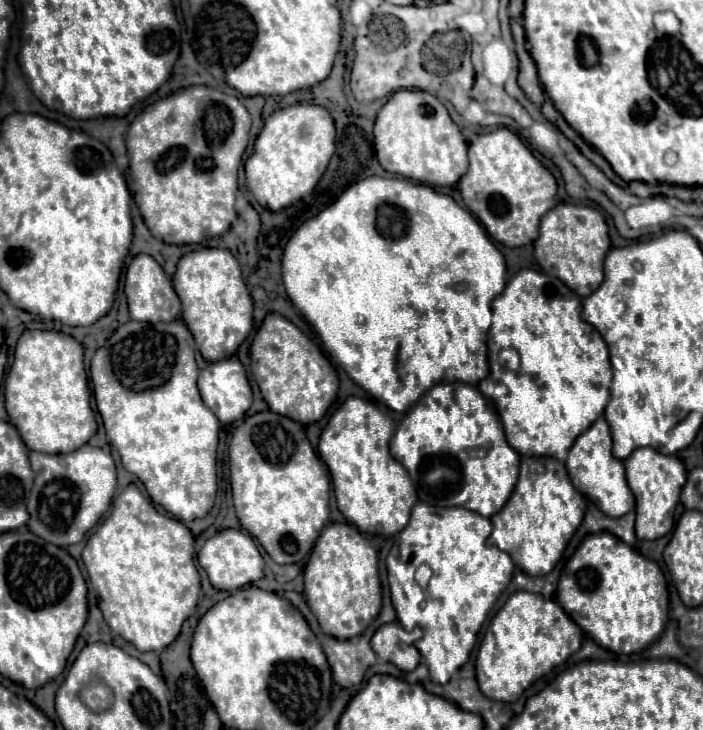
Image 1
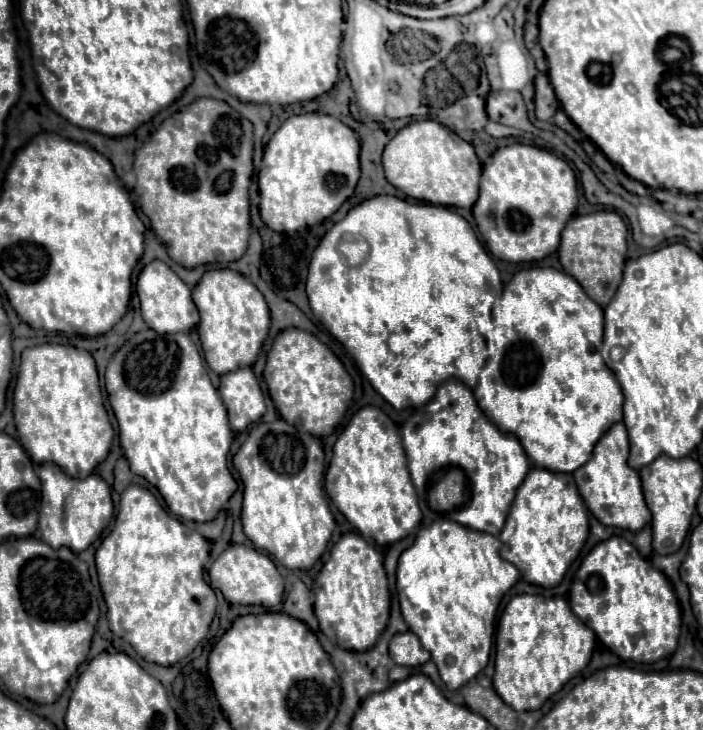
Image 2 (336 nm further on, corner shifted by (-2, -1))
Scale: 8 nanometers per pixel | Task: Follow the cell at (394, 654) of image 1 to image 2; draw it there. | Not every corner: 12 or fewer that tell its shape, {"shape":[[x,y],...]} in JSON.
{"shape":[[413,632],[395,634],[389,654],[399,666],[431,660]]}

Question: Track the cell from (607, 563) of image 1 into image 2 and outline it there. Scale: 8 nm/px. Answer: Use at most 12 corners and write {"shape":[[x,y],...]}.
{"shape":[[621,536],[575,574],[575,616],[621,660],[677,648],[673,586]]}

